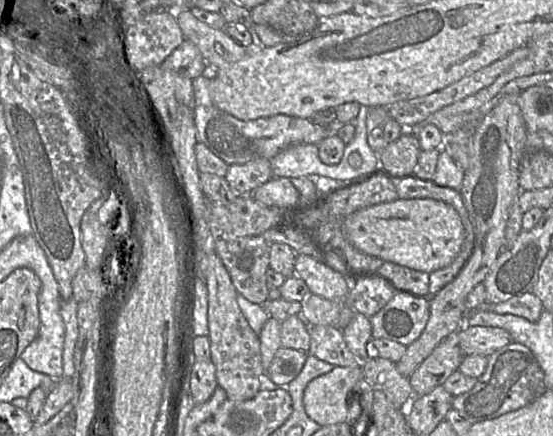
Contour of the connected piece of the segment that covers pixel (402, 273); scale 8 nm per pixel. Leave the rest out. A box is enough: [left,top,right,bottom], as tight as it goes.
[375,261,429,296]

